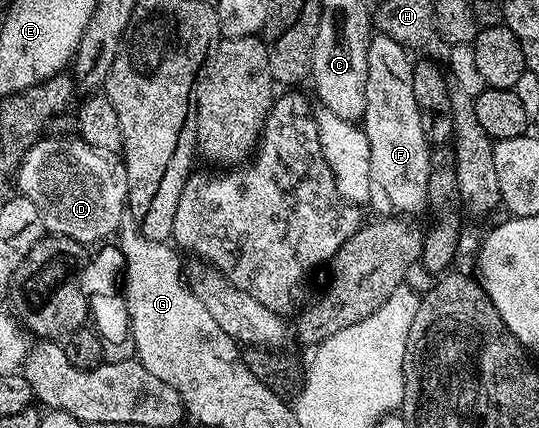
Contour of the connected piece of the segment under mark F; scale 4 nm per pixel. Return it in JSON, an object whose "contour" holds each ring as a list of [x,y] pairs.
{"contour":[[[376,32],[366,52],[366,108],[362,119],[362,129],[370,144],[370,196],[369,207],[373,206],[380,216],[412,216],[429,203],[428,185],[434,169],[433,151],[422,132],[422,120],[418,117],[418,104],[414,100],[412,83],[413,59],[408,59],[409,51],[402,44],[390,40],[390,36]]]}

